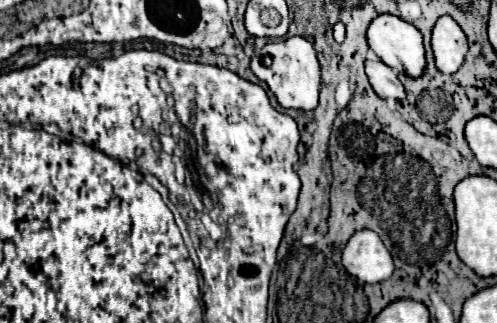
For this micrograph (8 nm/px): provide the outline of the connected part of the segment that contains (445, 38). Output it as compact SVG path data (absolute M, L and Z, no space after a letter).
M440 16L432 28L432 52L436 68L442 74L454 74L468 52L468 42L462 28L450 16Z

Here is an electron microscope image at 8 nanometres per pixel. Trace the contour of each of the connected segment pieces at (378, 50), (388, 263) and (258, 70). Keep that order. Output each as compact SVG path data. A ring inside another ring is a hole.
M380 14L368 26L368 46L390 68L420 76L424 70L422 34L394 14Z
M356 230L342 252L344 268L358 280L374 284L390 278L394 262L376 232Z
M292 36L286 40L268 42L264 48L256 50L252 56L252 72L268 84L270 92L276 96L278 104L284 108L314 110L318 106L320 92L320 64L312 44L302 36Z

